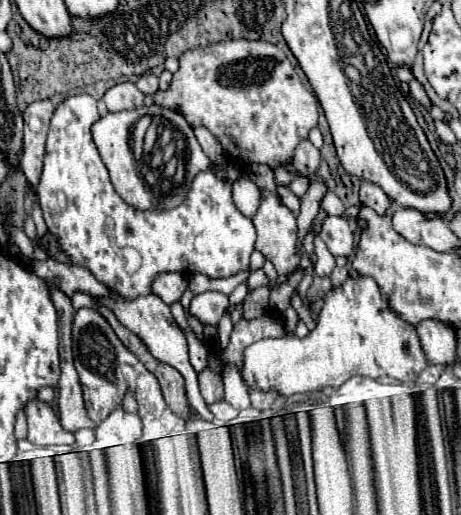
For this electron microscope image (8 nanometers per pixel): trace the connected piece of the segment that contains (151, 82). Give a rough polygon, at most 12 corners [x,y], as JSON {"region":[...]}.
{"region":[[143,75],[137,79],[139,91],[145,95],[155,95],[157,77]]}

